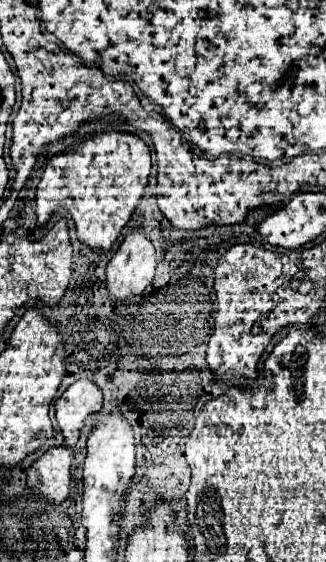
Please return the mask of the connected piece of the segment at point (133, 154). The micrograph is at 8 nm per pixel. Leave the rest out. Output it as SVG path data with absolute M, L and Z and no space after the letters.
M107 130L105 134L97 134L93 138L83 140L77 150L53 156L41 176L41 182L37 186L37 228L45 226L57 210L67 210L75 222L79 242L93 250L111 250L115 240L119 238L123 226L129 222L131 214L135 212L139 200L145 194L147 178L151 174L151 152L147 144L137 138L135 134L123 134L115 130Z

